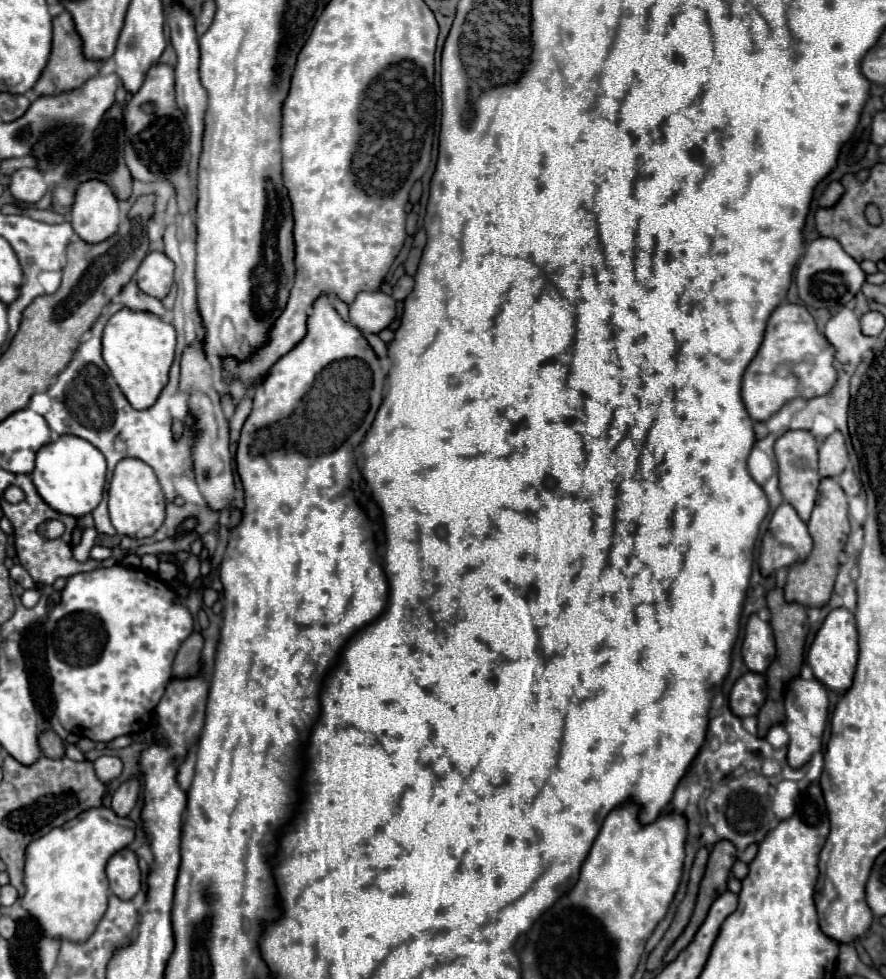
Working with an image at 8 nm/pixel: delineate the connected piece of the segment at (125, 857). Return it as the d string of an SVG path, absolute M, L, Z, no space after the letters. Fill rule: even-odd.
M124 848L110 858L106 874L110 880L110 890L118 898L132 900L138 894L142 874L138 868L138 856L130 848Z

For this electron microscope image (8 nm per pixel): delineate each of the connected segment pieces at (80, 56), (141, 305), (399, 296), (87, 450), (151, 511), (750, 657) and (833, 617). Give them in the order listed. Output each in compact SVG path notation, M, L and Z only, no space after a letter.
M62 12L60 16L54 18L54 40L52 40L52 54L50 60L40 76L40 80L34 86L36 96L44 96L44 94L60 94L64 90L74 90L80 88L88 78L96 76L98 70L104 66L104 62L100 60L88 60L82 52L82 40L76 32L74 20L70 16L70 12Z
M130 280L122 292L120 292L120 300L124 306L128 306L130 310L146 310L146 312L152 312L156 316L164 316L164 306L158 298L152 298L148 294L144 294L138 284L134 280Z
M402 276L398 282L396 282L396 286L394 286L394 292L392 292L392 296L394 296L394 300L404 300L410 292L412 292L412 288L414 288L414 278L412 276Z
M58 436L36 454L36 468L30 474L42 500L60 514L82 518L102 500L106 482L106 460L98 448L78 436Z
M124 458L116 464L108 490L108 510L112 526L118 530L120 536L130 536L134 540L152 536L164 522L164 506L166 506L164 492L158 484L154 470L146 462Z
M752 614L746 624L746 634L742 642L744 664L750 672L766 672L770 662L774 660L774 634L768 622L760 620L758 614Z
M836 608L826 616L824 624L820 626L820 630L808 650L808 664L814 672L814 678L818 682L822 682L828 690L846 692L852 686L856 658L858 658L858 634L856 634L854 614L848 612L846 608Z

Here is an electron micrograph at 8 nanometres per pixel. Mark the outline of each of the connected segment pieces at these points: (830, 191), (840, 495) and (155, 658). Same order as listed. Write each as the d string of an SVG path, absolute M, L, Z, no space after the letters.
M832 182L832 184L826 188L826 192L820 196L818 204L820 204L822 208L832 208L832 206L842 198L842 194L844 194L842 184L840 184L840 182Z
M824 478L820 482L818 500L816 500L816 508L812 512L812 518L808 522L808 530L814 540L814 550L804 562L794 564L788 570L788 582L784 588L784 596L788 602L798 602L808 608L822 608L830 600L834 580L838 574L838 552L842 552L846 538L848 538L848 532L850 532L848 498L834 478Z
M114 564L110 568L98 568L92 572L80 572L80 574L74 574L66 580L66 586L62 590L62 600L50 612L48 622L46 622L46 660L48 660L48 670L52 676L52 692L56 698L56 716L68 732L72 732L76 736L90 738L92 742L110 742L110 740L124 736L124 734L138 734L152 722L154 708L158 706L160 698L164 696L166 684L172 678L174 656L176 656L180 644L192 634L192 624L194 624L190 610L176 600L178 600L178 594L174 590L170 590L162 580L152 578L142 568L128 568L122 564Z

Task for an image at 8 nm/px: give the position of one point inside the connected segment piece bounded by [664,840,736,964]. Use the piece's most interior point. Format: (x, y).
(722, 857)

